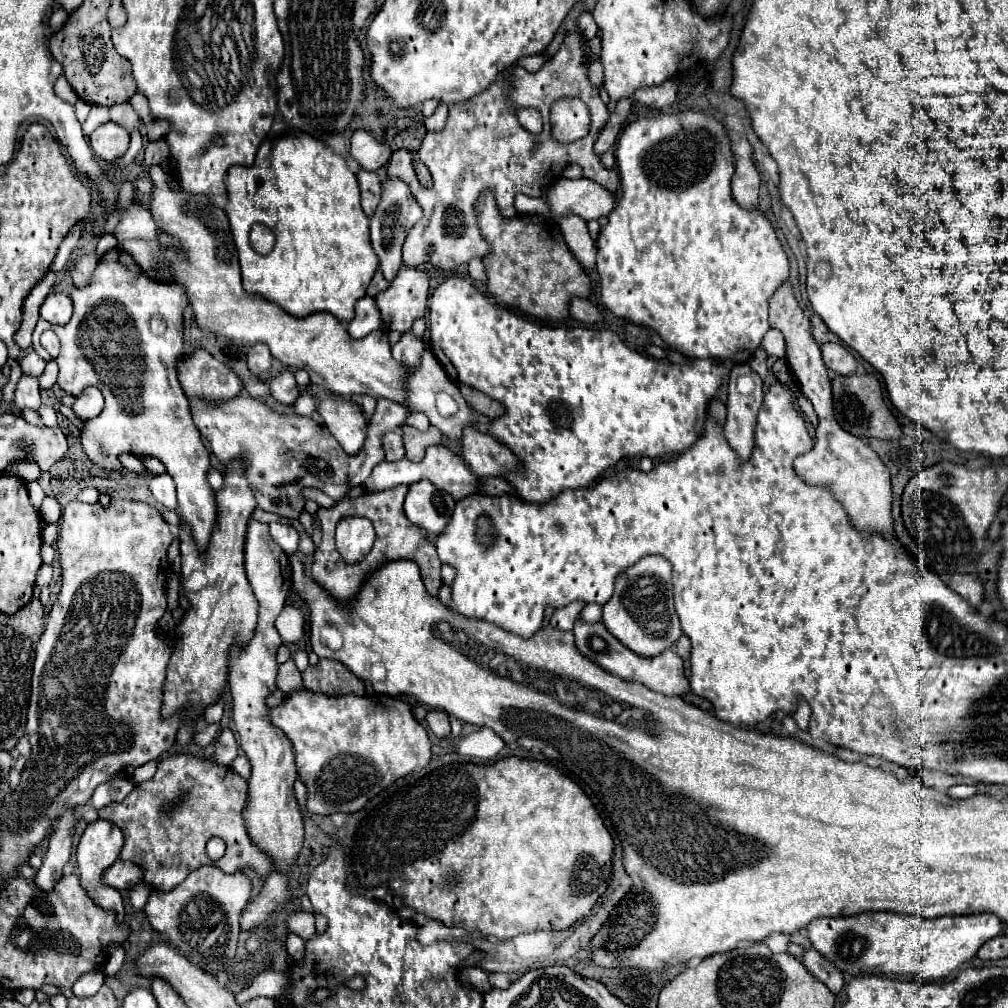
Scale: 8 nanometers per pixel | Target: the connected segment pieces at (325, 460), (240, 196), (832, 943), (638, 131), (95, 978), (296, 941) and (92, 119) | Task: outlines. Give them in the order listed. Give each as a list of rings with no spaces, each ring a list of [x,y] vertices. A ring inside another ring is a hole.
[[[239,394],[223,404],[209,404],[201,400],[191,400],[193,422],[199,432],[211,442],[213,454],[229,466],[239,460],[243,464],[243,476],[251,484],[255,500],[267,512],[275,512],[285,518],[297,518],[291,514],[291,506],[303,506],[301,490],[307,486],[323,490],[333,500],[345,498],[353,488],[361,486],[371,474],[373,466],[383,460],[381,436],[389,430],[399,428],[407,418],[407,406],[391,402],[387,398],[377,398],[377,408],[369,420],[369,434],[365,446],[359,454],[349,456],[335,442],[327,426],[317,424],[309,416],[287,416],[269,410],[261,400],[247,394]]]
[[[287,134],[265,140],[263,146],[259,146],[253,166],[231,166],[227,174],[227,192],[229,204],[225,210],[239,252],[243,288],[247,294],[267,298],[283,306],[287,314],[295,314],[295,318],[329,312],[335,314],[339,322],[351,322],[355,318],[355,304],[365,296],[379,260],[369,240],[369,218],[359,204],[357,176],[349,170],[345,158],[337,156],[329,146],[309,134]],[[253,224],[265,224],[275,234],[275,246],[267,256],[257,254],[249,244],[249,230]]]
[[[865,912],[845,918],[813,920],[807,932],[813,948],[843,974],[915,974],[923,980],[937,980],[971,960],[983,942],[1001,934],[1001,920],[993,914],[941,916],[927,920],[911,914]]]
[[[683,110],[677,114],[659,114],[657,118],[639,118],[635,122],[629,122],[617,142],[617,166],[619,166],[619,178],[623,168],[623,194],[615,206],[615,210],[609,214],[609,224],[601,228],[597,238],[597,272],[601,276],[601,300],[603,304],[617,316],[633,320],[636,325],[653,328],[663,342],[679,350],[681,354],[694,359],[704,358],[731,358],[735,362],[747,362],[749,356],[759,348],[765,332],[771,328],[768,321],[769,296],[775,292],[779,282],[789,276],[789,260],[787,254],[777,240],[777,234],[763,214],[761,208],[741,208],[731,194],[731,178],[735,174],[735,156],[731,150],[731,140],[727,134],[727,128],[723,122],[719,122],[715,116],[707,112],[695,112],[695,110]]]
[[[91,970],[89,974],[83,974],[75,984],[73,984],[73,994],[79,998],[89,998],[97,994],[97,990],[103,986],[103,972]]]
[[[287,932],[287,940],[285,940],[285,946],[287,946],[287,952],[289,956],[299,962],[303,958],[303,950],[305,950],[305,942],[301,936],[297,936],[295,932]]]
[[[93,106],[91,112],[89,112],[89,116],[87,116],[87,120],[85,120],[85,124],[83,124],[83,134],[89,136],[99,124],[103,124],[107,120],[109,120],[109,108],[105,108],[105,106]]]

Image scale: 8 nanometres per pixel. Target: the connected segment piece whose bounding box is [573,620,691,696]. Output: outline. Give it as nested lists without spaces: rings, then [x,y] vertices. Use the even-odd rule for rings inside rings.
[[[577,620],[573,634],[575,634],[575,644],[577,644],[579,652],[613,676],[619,676],[619,678],[631,680],[631,682],[643,682],[647,688],[667,694],[667,696],[683,696],[685,692],[691,690],[689,680],[683,674],[683,660],[675,654],[673,648],[663,650],[663,654],[659,654],[655,658],[643,658],[641,654],[635,654],[627,646],[619,644],[619,640],[601,622],[585,624],[585,622]]]

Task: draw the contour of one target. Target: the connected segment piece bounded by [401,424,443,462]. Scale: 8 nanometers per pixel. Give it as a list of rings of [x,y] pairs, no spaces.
[[[403,426],[403,444],[405,444],[405,458],[411,462],[419,462],[425,456],[427,446],[441,444],[443,434],[437,428],[429,428],[427,432],[419,432],[413,426]]]

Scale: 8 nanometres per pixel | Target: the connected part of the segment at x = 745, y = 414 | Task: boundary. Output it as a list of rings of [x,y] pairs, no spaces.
[[[737,364],[731,370],[729,380],[725,438],[743,460],[747,460],[753,450],[755,418],[761,408],[761,402],[763,402],[761,378],[747,364]]]

